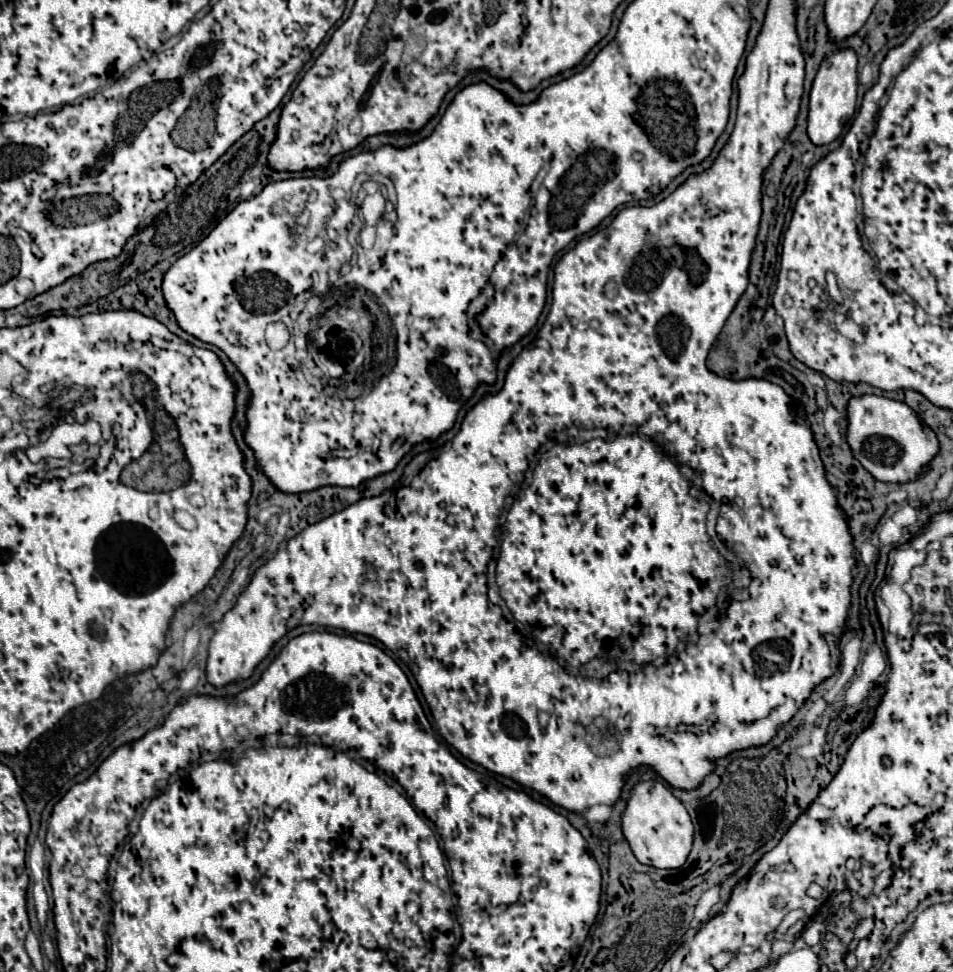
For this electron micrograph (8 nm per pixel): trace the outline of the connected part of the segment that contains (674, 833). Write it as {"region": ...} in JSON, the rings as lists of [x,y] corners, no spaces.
{"region":[[[639,782],[633,786],[621,816],[623,834],[641,864],[655,868],[681,868],[691,852],[693,824],[685,806],[663,782]]]}

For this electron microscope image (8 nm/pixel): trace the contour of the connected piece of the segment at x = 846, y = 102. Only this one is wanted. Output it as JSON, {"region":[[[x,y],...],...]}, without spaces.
{"region":[[[851,48],[831,54],[821,62],[821,68],[815,76],[811,94],[809,94],[809,116],[807,116],[807,134],[809,140],[817,146],[831,144],[841,136],[847,122],[855,114],[857,104],[857,56]]]}

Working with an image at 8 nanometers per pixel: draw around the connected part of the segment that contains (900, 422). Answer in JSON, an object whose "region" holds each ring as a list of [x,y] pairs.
{"region":[[[853,396],[847,402],[847,444],[861,466],[883,482],[915,480],[921,468],[937,454],[937,438],[933,430],[921,424],[917,412],[905,402],[885,396]]]}

